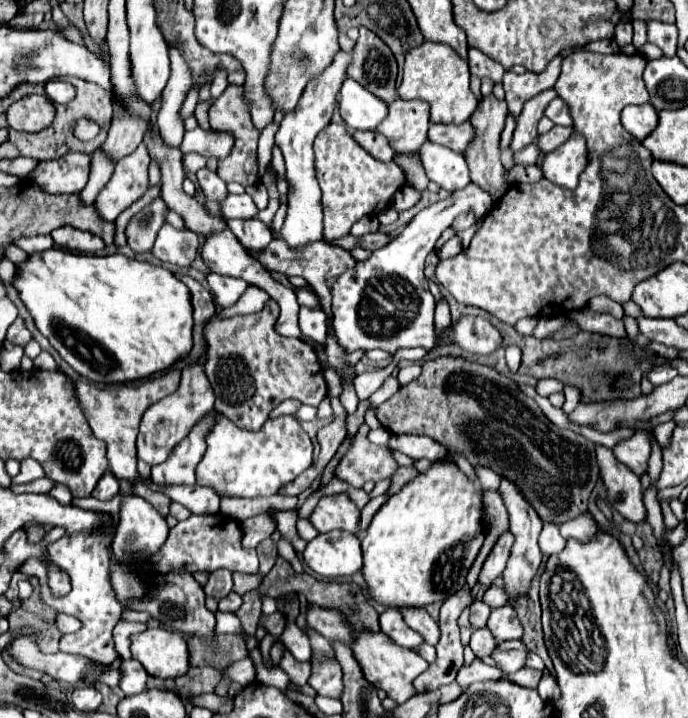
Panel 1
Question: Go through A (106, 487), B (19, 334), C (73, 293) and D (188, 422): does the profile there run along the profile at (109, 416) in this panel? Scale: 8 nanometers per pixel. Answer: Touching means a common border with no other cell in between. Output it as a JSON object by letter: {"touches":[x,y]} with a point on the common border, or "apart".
{"A":{"touches":[113,473]},"B":"apart","C":{"touches":[128,382]},"D":{"touches":[148,408]}}

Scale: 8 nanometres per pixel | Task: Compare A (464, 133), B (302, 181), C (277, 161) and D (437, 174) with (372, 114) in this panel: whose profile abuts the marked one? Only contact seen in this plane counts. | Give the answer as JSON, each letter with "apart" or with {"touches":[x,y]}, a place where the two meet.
{"A":"apart","B":{"touches":[339,90]},"C":"apart","D":"apart"}

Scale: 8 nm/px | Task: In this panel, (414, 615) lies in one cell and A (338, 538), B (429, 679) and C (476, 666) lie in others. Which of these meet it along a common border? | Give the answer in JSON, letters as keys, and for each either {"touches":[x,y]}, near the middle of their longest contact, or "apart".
{"A":"apart","B":{"touches":[439,633]},"C":"apart"}

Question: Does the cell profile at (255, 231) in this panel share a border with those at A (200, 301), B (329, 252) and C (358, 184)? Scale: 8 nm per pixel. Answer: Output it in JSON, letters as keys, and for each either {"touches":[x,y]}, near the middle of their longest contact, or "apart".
{"A":"apart","B":{"touches":[265,247]},"C":"apart"}

